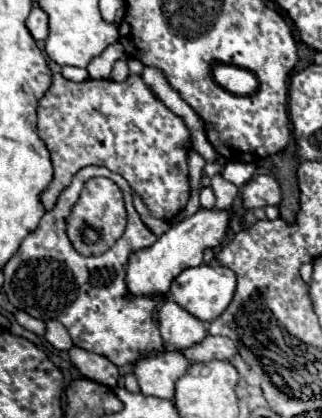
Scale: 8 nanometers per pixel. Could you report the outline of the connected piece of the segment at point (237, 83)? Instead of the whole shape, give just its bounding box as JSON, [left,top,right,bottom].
[213,63,259,96]

